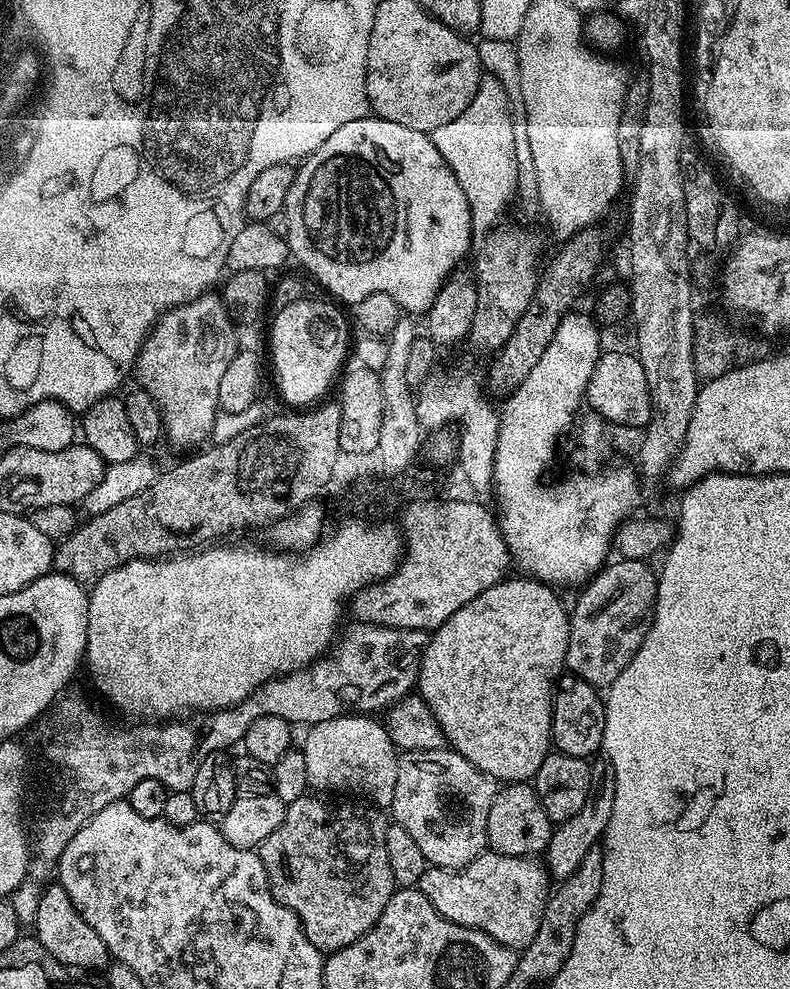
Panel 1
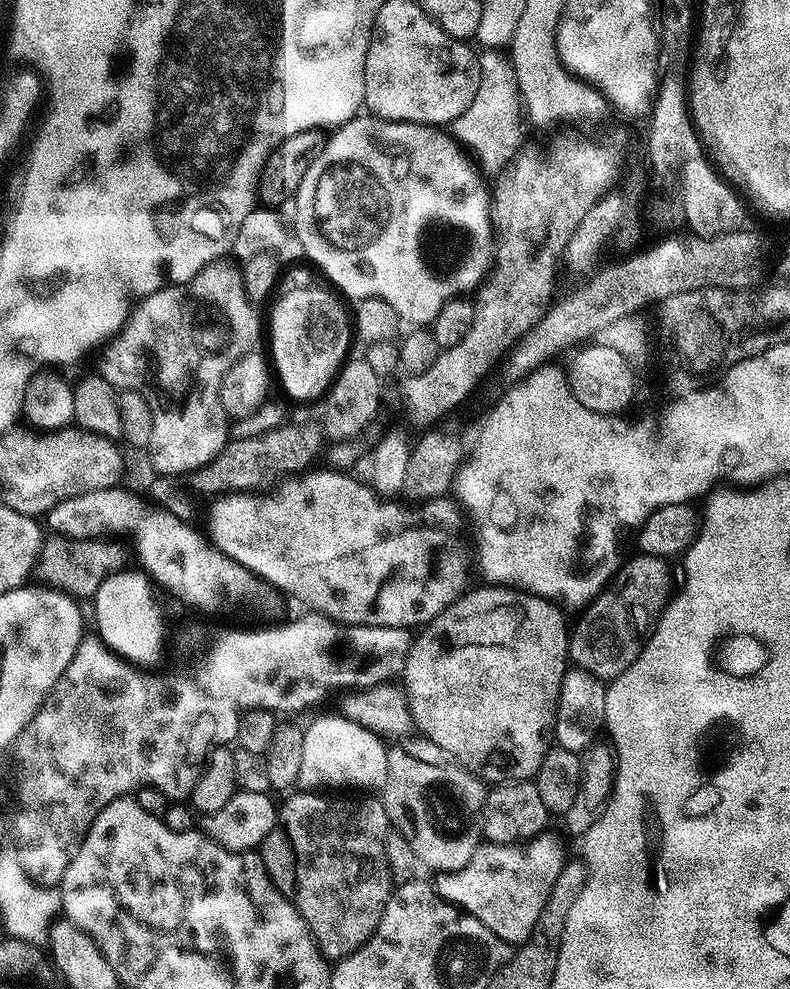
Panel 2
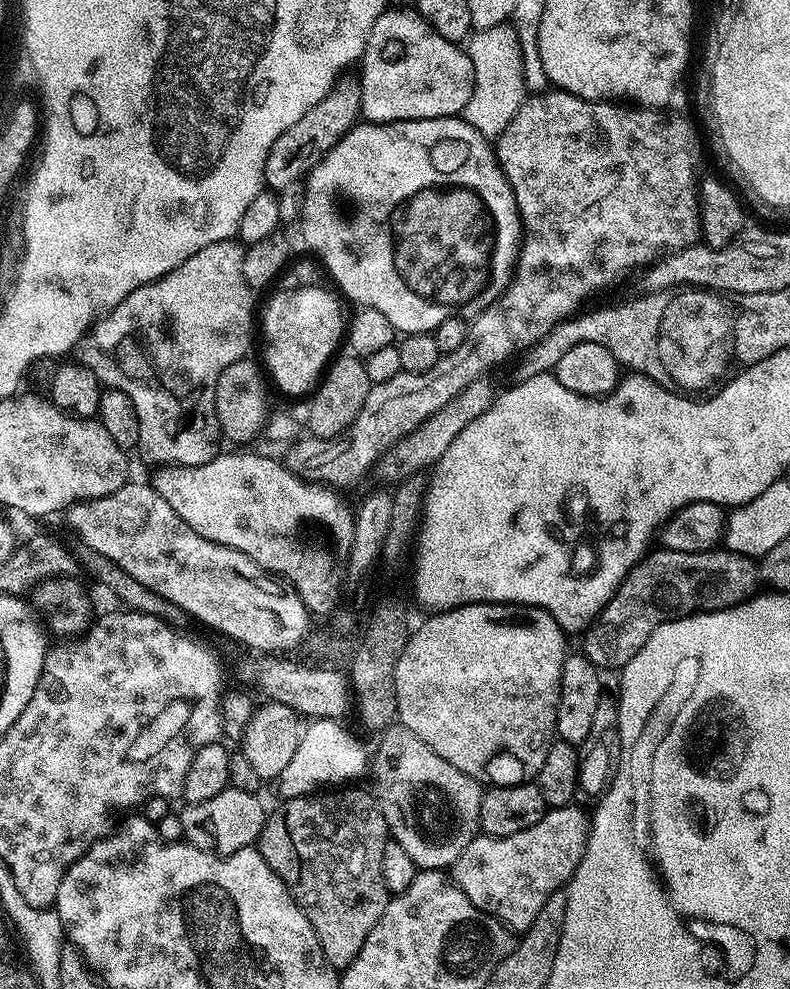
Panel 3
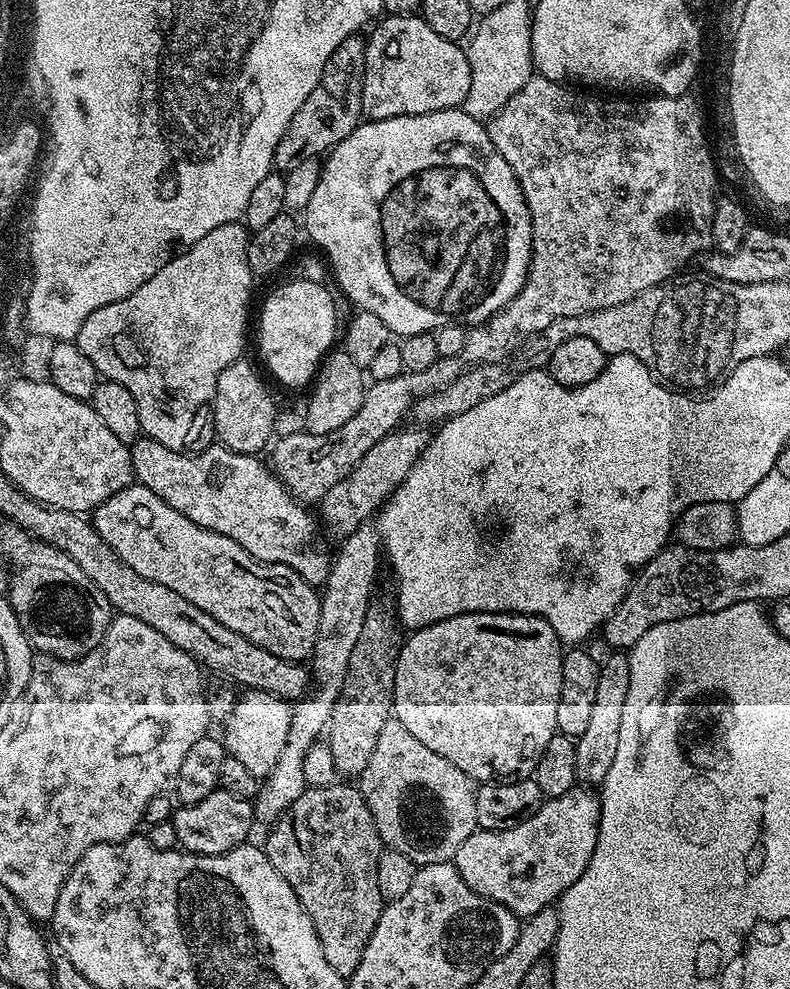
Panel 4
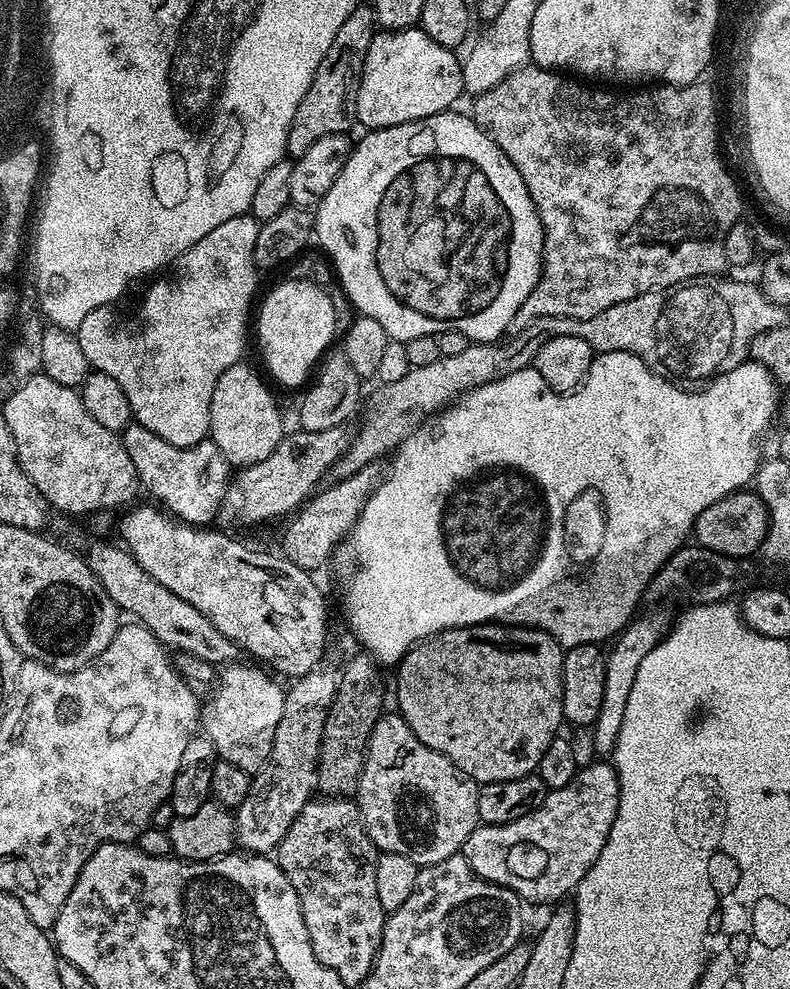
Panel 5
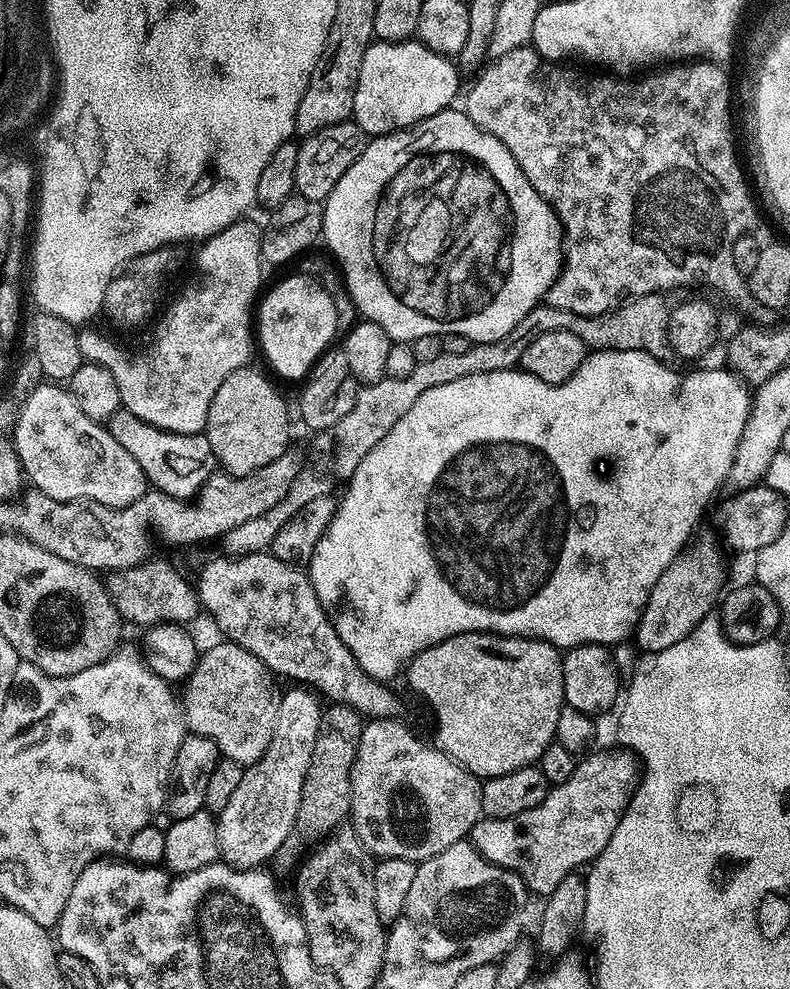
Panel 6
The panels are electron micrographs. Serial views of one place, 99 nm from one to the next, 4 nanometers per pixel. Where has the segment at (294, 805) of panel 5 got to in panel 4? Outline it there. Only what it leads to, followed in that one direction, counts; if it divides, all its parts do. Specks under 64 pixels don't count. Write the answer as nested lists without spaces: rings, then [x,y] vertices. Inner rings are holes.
[[[340,544],[335,552],[320,596],[318,634],[310,653],[310,691],[292,704],[286,746],[282,746],[282,754],[272,773],[263,777],[262,787],[257,791],[254,801],[255,819],[259,823],[261,820],[265,826],[275,824],[281,814],[304,793],[304,759],[328,727],[334,702],[346,678],[346,666],[350,662],[354,642],[358,642],[358,634],[362,634],[362,622],[366,622],[368,603],[374,598],[372,587],[376,584],[376,571],[380,564],[382,568],[382,548],[346,548]]]

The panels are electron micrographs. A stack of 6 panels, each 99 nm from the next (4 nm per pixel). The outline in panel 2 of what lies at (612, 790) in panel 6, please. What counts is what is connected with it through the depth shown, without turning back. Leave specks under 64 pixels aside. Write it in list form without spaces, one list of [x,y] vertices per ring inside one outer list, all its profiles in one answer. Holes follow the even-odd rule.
[[[545,830],[519,844],[481,843],[464,866],[453,872],[439,873],[434,887],[443,900],[481,920],[507,944],[519,946],[532,936],[542,906],[546,906],[546,898],[550,898],[550,890],[554,882],[558,882],[565,863],[563,842],[552,830]]]

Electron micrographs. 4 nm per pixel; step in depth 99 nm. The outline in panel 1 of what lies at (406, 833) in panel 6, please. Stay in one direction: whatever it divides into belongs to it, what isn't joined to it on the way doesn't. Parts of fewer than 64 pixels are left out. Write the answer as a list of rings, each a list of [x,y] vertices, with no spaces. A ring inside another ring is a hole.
[[[447,747],[438,750],[400,752],[396,762],[396,781],[390,816],[395,823],[402,826],[402,830],[410,833],[410,838],[414,838],[414,842],[418,842],[429,865],[459,870],[488,848],[486,818],[490,814],[490,802],[494,802],[497,791],[497,781],[485,772],[479,772],[469,760],[462,758],[462,754]]]

